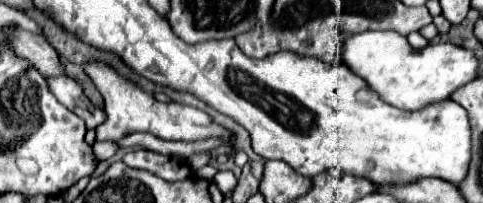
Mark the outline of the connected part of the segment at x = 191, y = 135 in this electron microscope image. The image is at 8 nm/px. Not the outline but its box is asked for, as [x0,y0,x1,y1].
[84,64,248,166]

